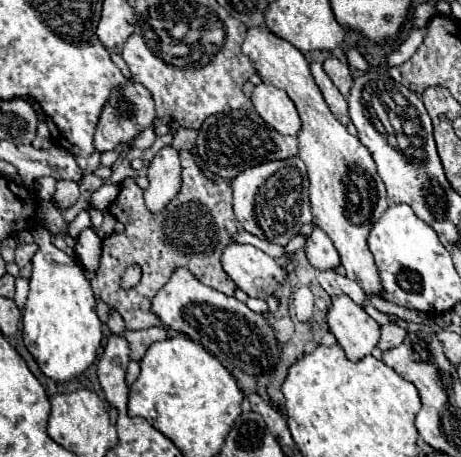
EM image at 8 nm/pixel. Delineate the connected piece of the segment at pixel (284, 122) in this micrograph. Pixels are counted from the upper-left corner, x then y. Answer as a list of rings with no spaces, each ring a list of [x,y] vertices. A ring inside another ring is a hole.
[[[261,83],[255,87],[251,101],[257,113],[281,135],[297,135],[301,131],[301,119],[295,103],[283,89],[275,85]]]

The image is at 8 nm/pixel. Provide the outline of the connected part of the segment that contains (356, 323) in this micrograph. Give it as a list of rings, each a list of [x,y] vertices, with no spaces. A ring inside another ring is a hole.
[[[347,295],[333,299],[327,313],[329,329],[345,349],[347,359],[361,361],[379,343],[379,323],[365,313],[365,309]]]

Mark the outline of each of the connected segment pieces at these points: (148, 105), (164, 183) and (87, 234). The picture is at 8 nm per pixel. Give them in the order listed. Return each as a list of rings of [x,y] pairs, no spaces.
[[[127,81],[127,85],[117,87],[111,93],[111,99],[107,101],[101,119],[97,123],[97,131],[95,131],[95,151],[97,153],[105,153],[105,151],[113,151],[117,145],[125,145],[129,141],[133,141],[143,129],[147,129],[151,123],[155,121],[155,105],[153,105],[153,97],[151,93],[137,81]]]
[[[165,145],[149,165],[149,189],[145,191],[145,205],[149,211],[161,211],[181,187],[181,163],[179,151],[173,145]]]
[[[91,227],[79,231],[79,235],[77,235],[77,245],[75,245],[77,259],[79,259],[81,265],[83,265],[87,271],[91,271],[91,273],[99,267],[101,243],[103,243],[103,239],[99,239],[97,233],[95,233]]]

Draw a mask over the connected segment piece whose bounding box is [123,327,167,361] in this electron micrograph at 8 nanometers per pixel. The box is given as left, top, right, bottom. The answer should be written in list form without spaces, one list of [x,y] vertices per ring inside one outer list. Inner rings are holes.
[[[149,327],[149,329],[141,329],[141,331],[125,331],[123,335],[129,343],[131,349],[131,359],[141,361],[143,355],[147,353],[147,349],[155,343],[155,341],[163,341],[167,339],[167,331],[163,327]]]

